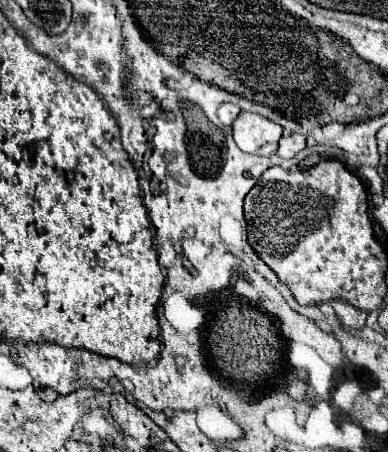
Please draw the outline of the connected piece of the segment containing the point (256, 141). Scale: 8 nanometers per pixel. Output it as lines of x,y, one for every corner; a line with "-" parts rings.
240,112
240,116
232,124
234,128
234,140
240,146
240,150
248,154
258,154
258,156
270,156
278,150
278,140
282,138
282,126
260,116
254,112

